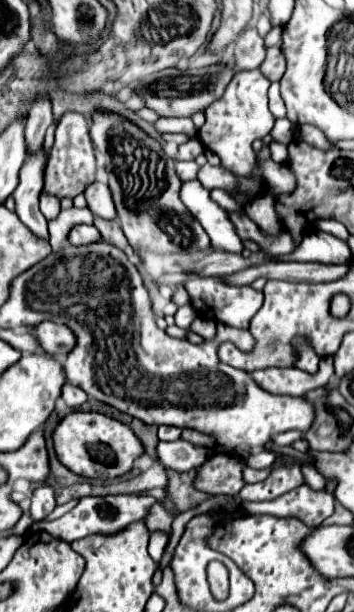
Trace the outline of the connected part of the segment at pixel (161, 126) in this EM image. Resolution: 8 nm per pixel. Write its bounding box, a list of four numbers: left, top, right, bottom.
[152,117,196,139]

